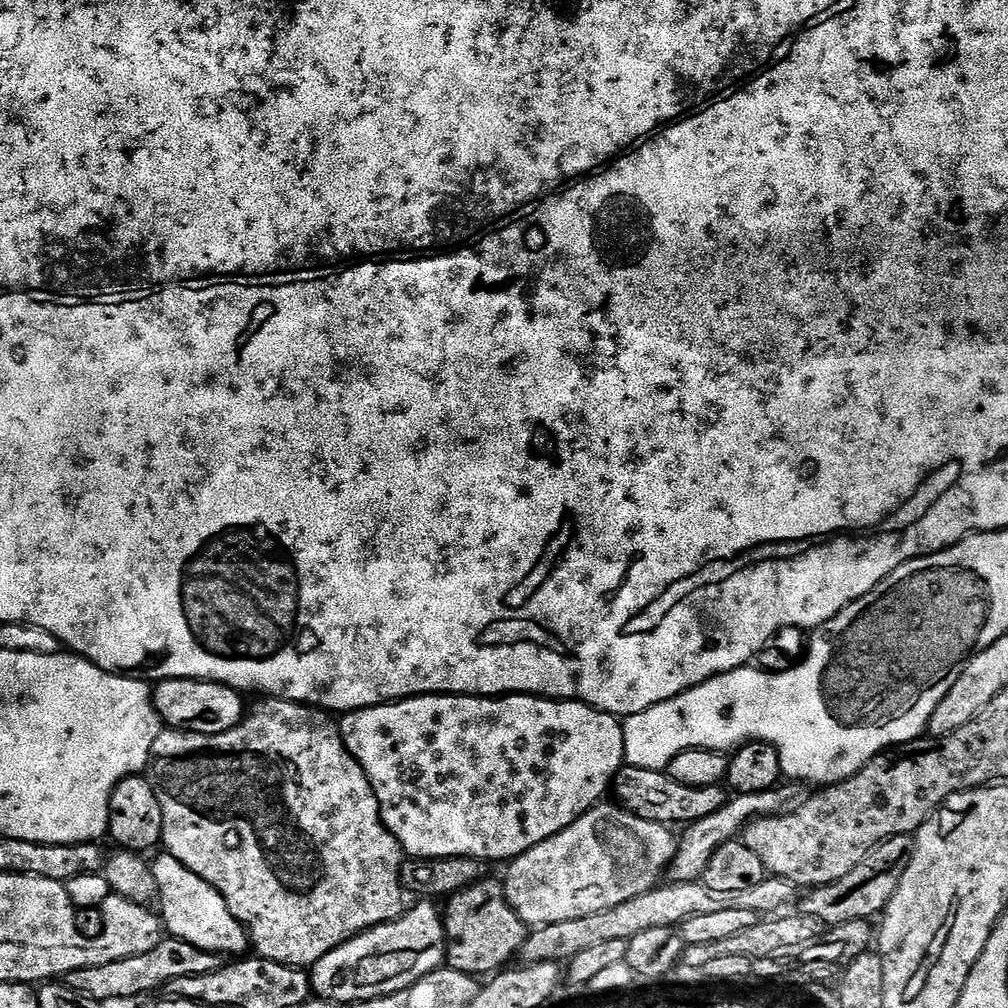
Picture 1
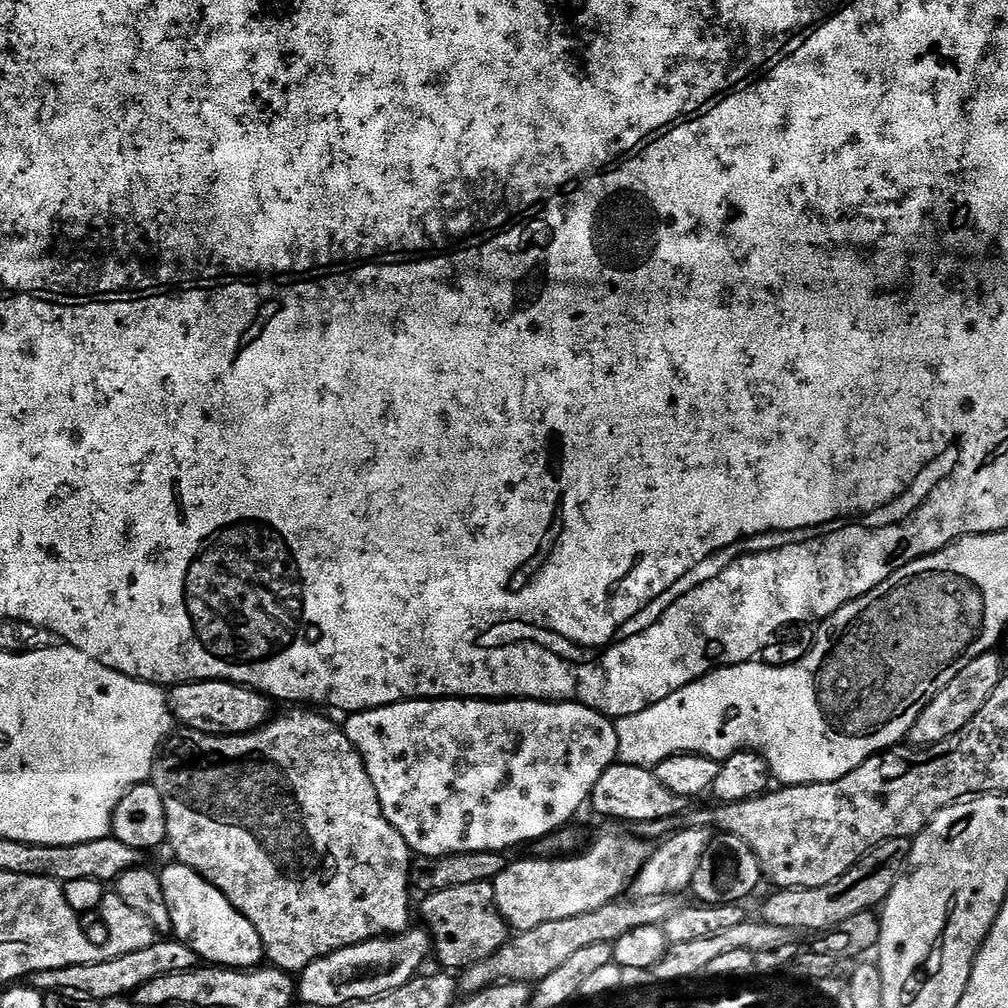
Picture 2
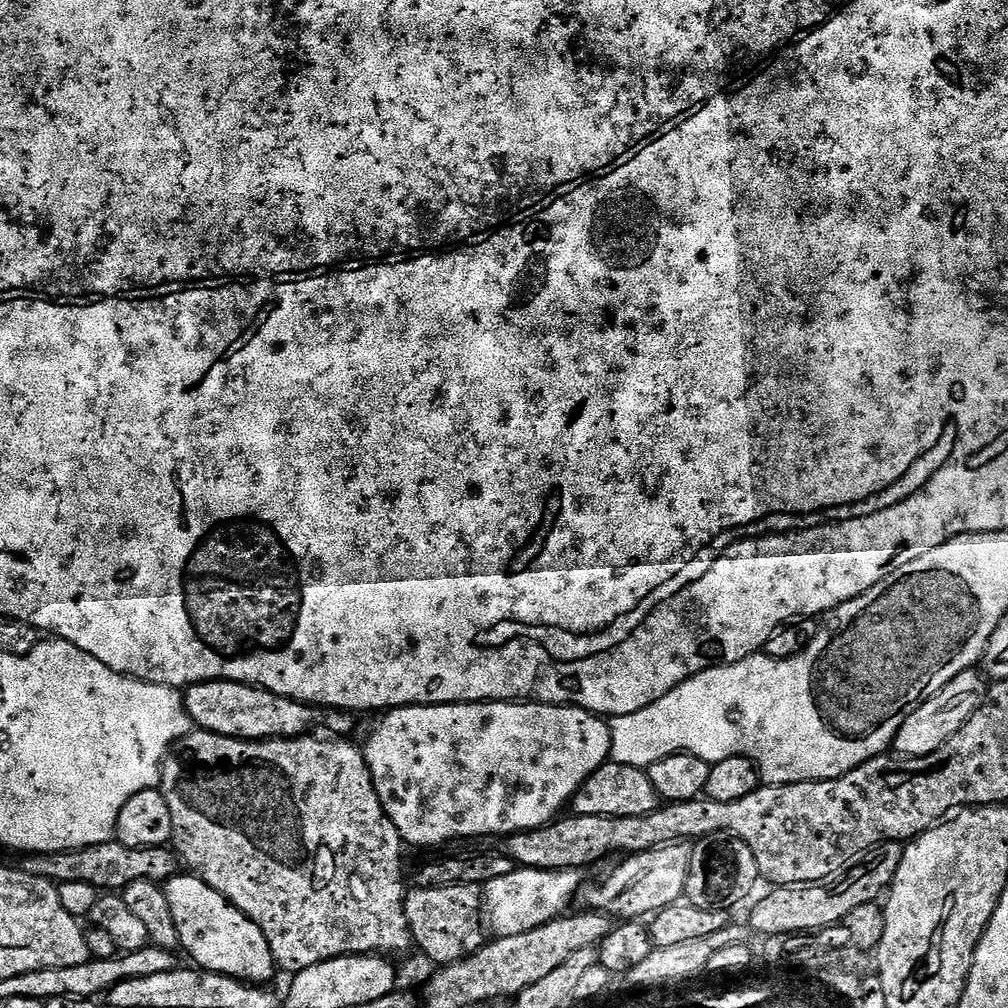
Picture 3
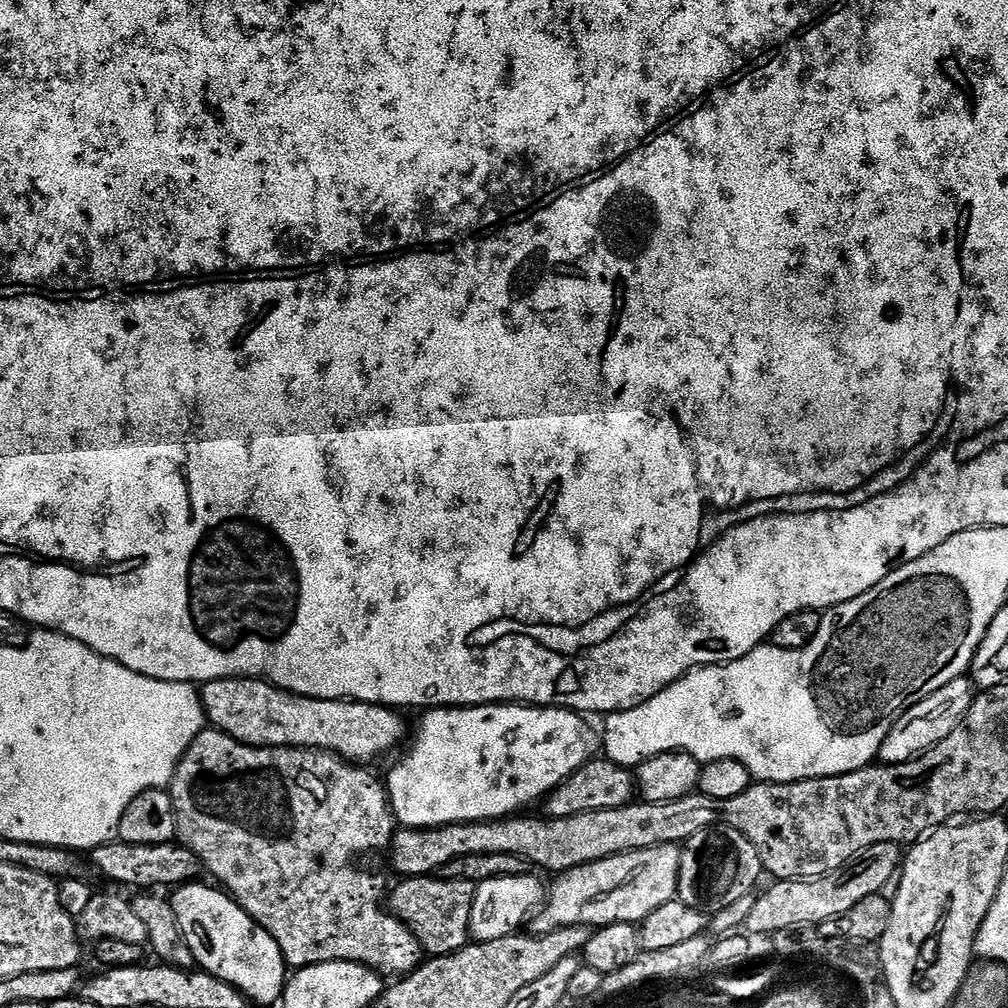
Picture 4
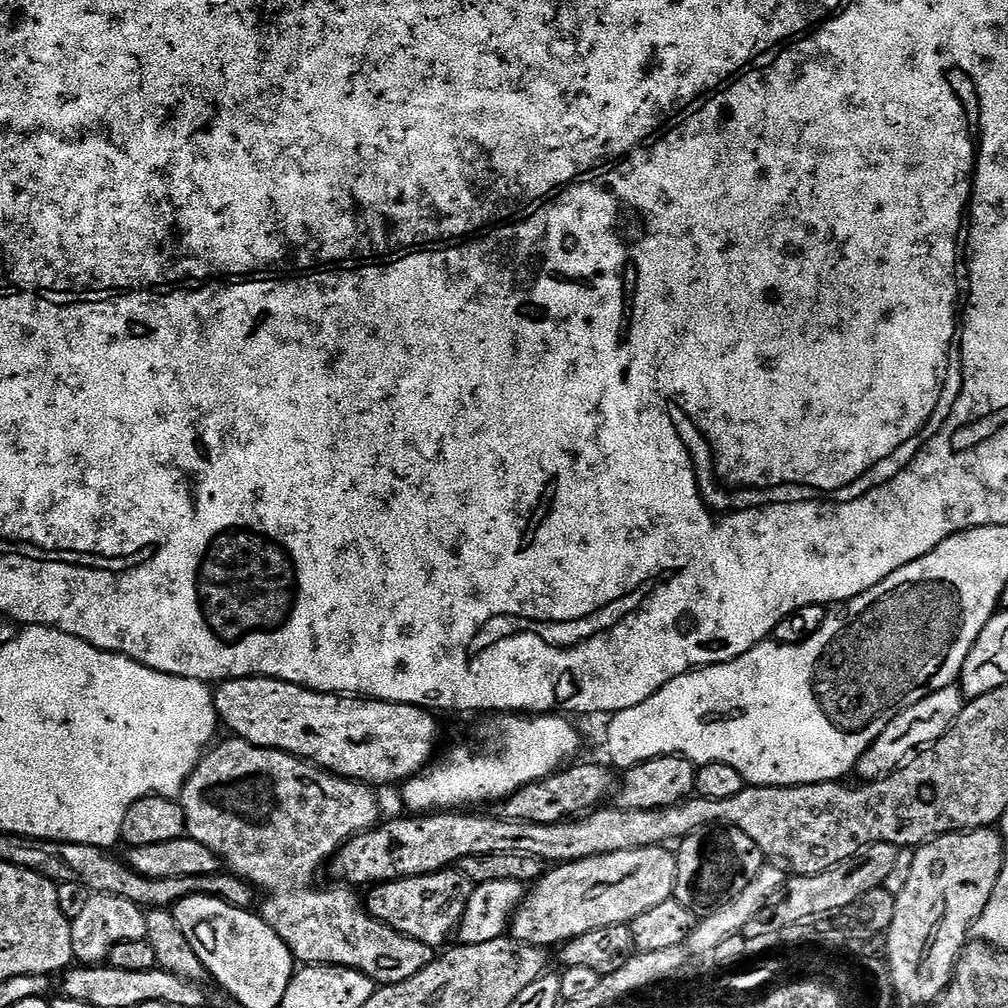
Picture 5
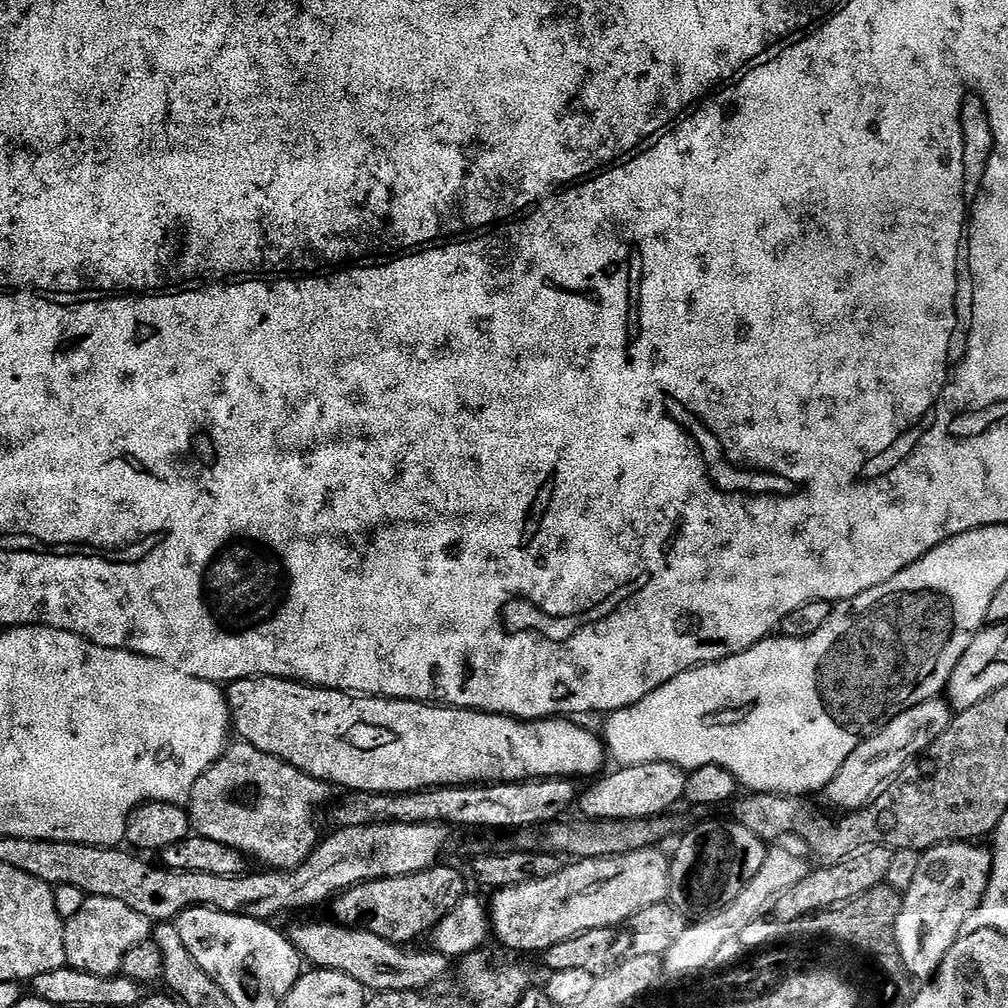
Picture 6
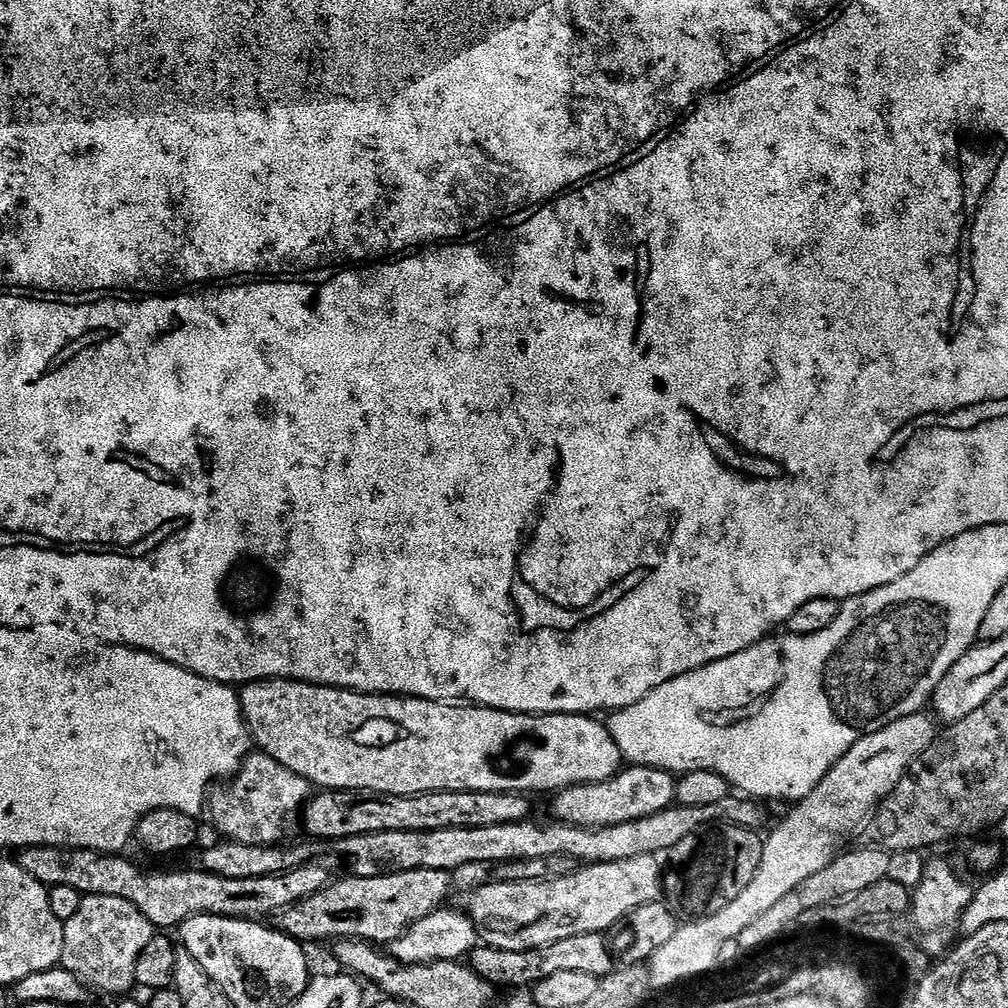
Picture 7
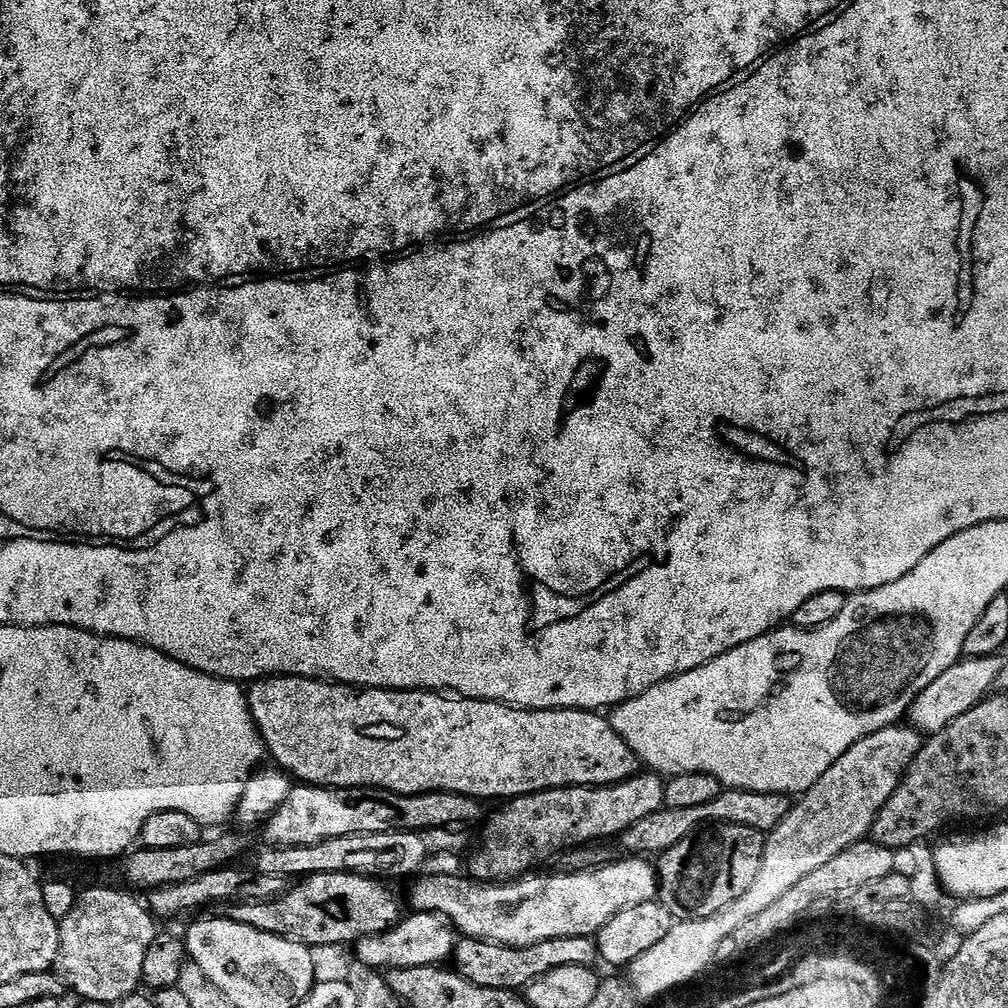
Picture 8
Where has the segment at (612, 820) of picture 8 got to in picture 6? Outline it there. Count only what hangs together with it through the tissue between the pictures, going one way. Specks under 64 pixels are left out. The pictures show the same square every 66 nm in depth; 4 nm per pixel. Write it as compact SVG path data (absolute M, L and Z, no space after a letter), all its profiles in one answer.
M650 762L633 768L623 766L601 775L590 788L578 796L578 808L590 820L641 820L651 816L671 813L679 800L685 799L684 791L688 782L688 772L670 762Z

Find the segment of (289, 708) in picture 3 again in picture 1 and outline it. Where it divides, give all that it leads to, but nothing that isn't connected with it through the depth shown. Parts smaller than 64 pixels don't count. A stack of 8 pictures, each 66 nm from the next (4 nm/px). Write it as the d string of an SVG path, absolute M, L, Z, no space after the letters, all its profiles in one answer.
M162 680L155 685L152 702L156 705L156 713L169 729L177 732L193 732L194 734L222 734L234 726L238 726L246 715L245 697L237 689L227 684L215 684L213 680Z

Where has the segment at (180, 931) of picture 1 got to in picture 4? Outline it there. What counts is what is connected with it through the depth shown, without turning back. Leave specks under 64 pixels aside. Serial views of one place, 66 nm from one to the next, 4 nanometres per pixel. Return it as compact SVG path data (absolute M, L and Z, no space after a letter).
M193 882L180 885L171 893L174 914L178 914L178 926L182 926L186 946L190 946L203 971L237 988L253 1005L272 1004L275 1000L277 1003L283 997L284 985L290 976L278 942L274 942L227 891L211 887L207 888L204 882Z

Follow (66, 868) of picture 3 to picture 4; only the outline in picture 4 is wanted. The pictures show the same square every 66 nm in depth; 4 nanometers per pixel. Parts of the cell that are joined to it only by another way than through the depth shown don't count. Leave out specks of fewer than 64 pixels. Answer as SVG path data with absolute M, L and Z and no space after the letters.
M123 842L103 844L91 849L90 864L106 879L113 880L116 884L125 884L128 888L136 888L132 890L175 890L182 884L199 881L202 876L198 854L179 842L158 846L138 846Z

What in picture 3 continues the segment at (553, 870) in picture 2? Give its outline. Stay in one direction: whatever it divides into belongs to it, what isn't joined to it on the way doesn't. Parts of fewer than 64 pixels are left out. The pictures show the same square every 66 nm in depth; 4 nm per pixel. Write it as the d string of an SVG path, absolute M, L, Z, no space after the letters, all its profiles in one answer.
M513 867L510 874L494 878L483 885L484 912L486 924L493 937L526 934L557 916L569 911L568 903L577 899L582 887L581 873L575 868L565 868L558 872L541 868Z

